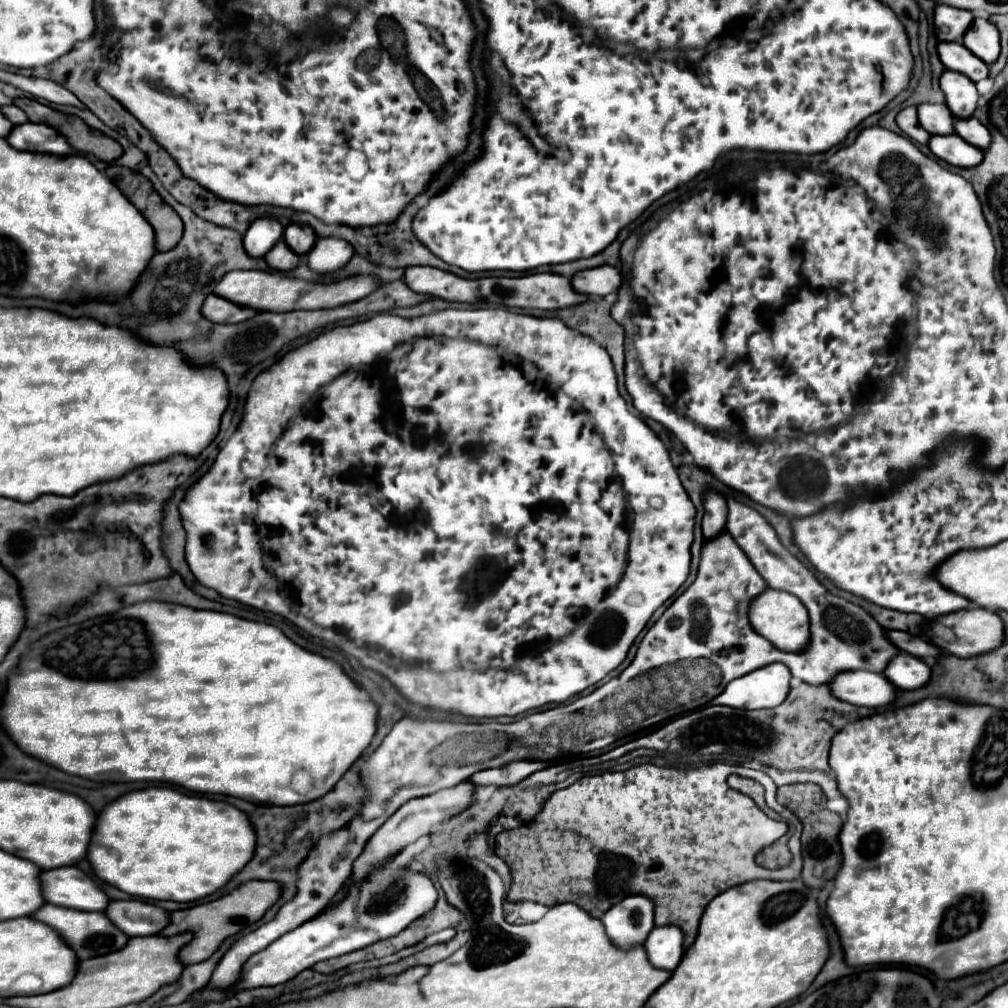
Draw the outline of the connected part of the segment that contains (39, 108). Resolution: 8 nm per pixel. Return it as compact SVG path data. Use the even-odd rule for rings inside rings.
M14 99L16 107L22 107L22 111L26 111L28 121L36 121L36 123L46 123L50 127L54 127L56 131L60 131L66 141L70 143L70 147L78 153L92 153L96 155L100 161L112 163L116 159L120 159L122 155L122 147L106 137L104 133L90 129L80 117L70 117L64 115L60 111L50 109L48 105L42 105L34 99Z

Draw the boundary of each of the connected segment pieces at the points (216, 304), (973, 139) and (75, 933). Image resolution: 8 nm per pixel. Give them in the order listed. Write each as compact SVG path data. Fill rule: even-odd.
M208 295L204 305L202 305L202 313L206 319L214 321L214 323L242 323L246 319L256 317L260 311L252 309L252 307L242 307L236 305L224 297L218 295Z
M976 117L958 119L954 127L956 127L956 133L958 133L964 141L968 141L970 145L974 145L974 147L978 147L978 149L982 149L982 151L986 151L986 147L990 147L990 143L992 143L990 131L988 131Z
M46 903L44 907L40 907L34 913L36 921L42 921L50 927L54 927L64 939L66 943L78 953L78 959L90 959L96 955L106 955L112 951L122 949L128 943L128 935L122 933L114 923L110 923L110 919L104 913L86 913L86 911L70 911L66 907L54 907L50 903Z

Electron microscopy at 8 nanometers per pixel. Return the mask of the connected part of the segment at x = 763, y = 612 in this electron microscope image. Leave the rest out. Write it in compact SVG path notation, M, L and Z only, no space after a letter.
M766 589L762 595L754 599L750 605L750 623L756 633L766 637L774 647L786 651L786 653L800 653L804 651L804 645L810 641L810 619L806 607L802 603L786 593L786 591L774 591Z

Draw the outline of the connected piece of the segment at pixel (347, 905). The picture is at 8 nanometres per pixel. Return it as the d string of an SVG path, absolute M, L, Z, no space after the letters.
M390 859L390 863L382 867L382 871L374 871L374 875L368 875L362 883L350 885L344 899L330 905L324 913L306 921L302 927L282 935L260 953L252 955L244 963L242 977L234 987L234 991L216 993L204 989L198 993L198 999L222 1001L242 989L286 983L292 977L296 977L300 971L314 967L318 961L332 959L350 951L358 951L380 939L402 933L406 927L410 927L410 923L432 911L436 901L438 901L438 891L426 873L414 873L408 867L398 867L394 865L394 859Z

